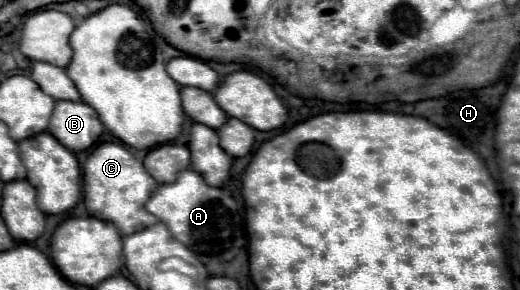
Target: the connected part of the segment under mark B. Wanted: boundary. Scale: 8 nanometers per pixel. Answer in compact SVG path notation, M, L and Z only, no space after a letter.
M56 102L48 132L60 140L68 150L82 152L88 150L102 134L104 126L100 124L92 106L84 102Z

